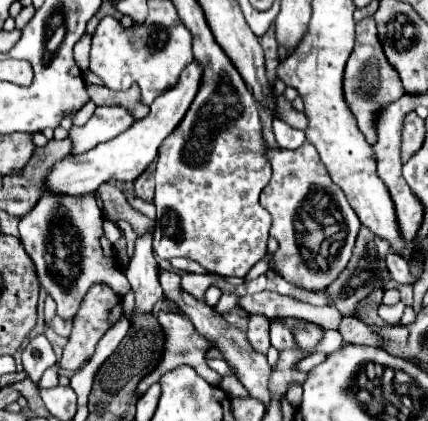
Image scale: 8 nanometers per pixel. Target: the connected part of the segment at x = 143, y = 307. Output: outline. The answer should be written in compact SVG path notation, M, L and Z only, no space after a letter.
M150 233L138 237L134 257L130 259L130 265L124 273L132 285L134 295L136 295L134 313L140 313L140 315L150 313L154 303L162 297L162 285L158 279L158 265L154 259Z

